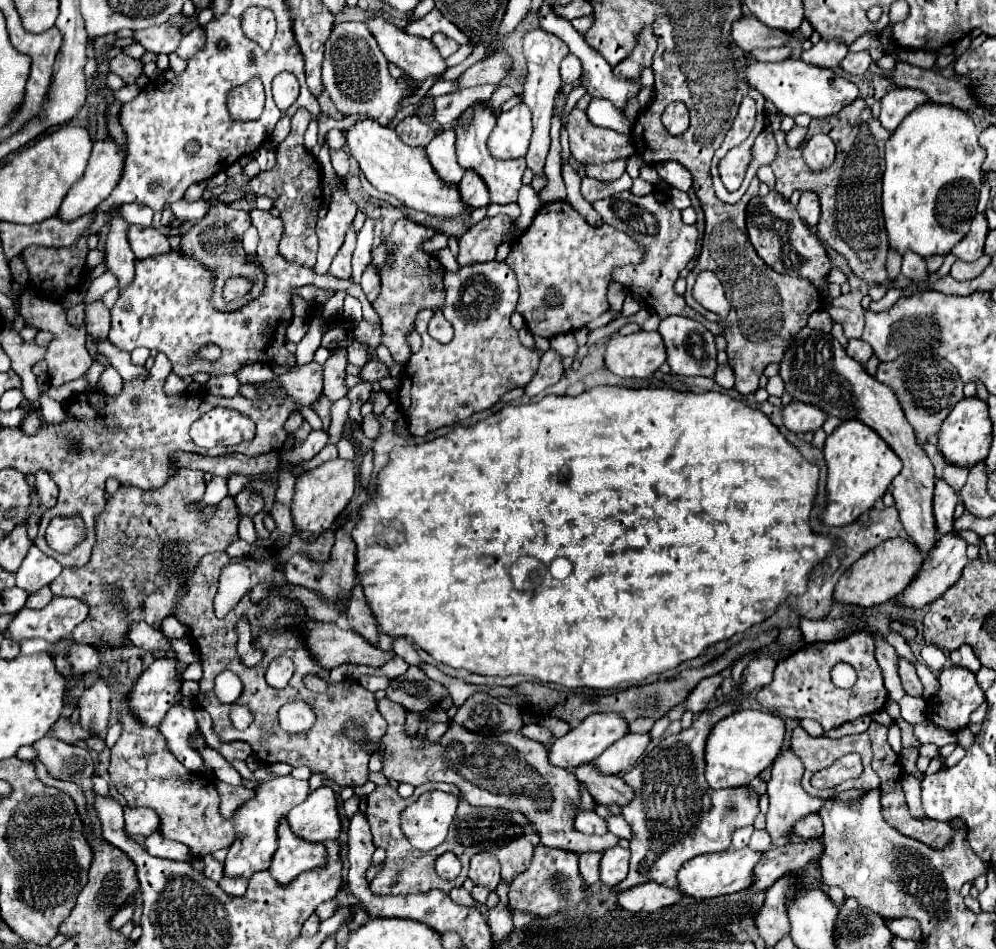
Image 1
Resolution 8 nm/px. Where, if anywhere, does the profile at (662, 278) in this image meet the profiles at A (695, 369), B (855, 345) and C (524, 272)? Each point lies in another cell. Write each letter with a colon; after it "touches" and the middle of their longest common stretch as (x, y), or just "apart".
A: touches (692, 318)
B: apart
C: touches (632, 240)

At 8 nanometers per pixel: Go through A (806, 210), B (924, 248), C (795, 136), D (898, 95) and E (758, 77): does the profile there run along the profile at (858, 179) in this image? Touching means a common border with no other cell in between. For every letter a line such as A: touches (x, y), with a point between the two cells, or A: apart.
A: touches (819, 204)
B: touches (882, 191)
C: touches (788, 145)
D: touches (883, 126)
E: touches (837, 112)

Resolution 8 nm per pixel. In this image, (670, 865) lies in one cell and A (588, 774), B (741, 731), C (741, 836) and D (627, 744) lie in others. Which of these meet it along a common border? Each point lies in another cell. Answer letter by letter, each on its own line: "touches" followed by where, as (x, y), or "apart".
A: touches (631, 789)
B: touches (705, 760)
C: touches (734, 831)
D: touches (635, 764)

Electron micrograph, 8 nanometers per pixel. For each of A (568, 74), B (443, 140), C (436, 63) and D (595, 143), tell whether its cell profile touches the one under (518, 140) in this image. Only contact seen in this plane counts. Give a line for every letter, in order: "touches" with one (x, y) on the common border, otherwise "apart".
A: apart
B: apart
C: apart
D: apart

